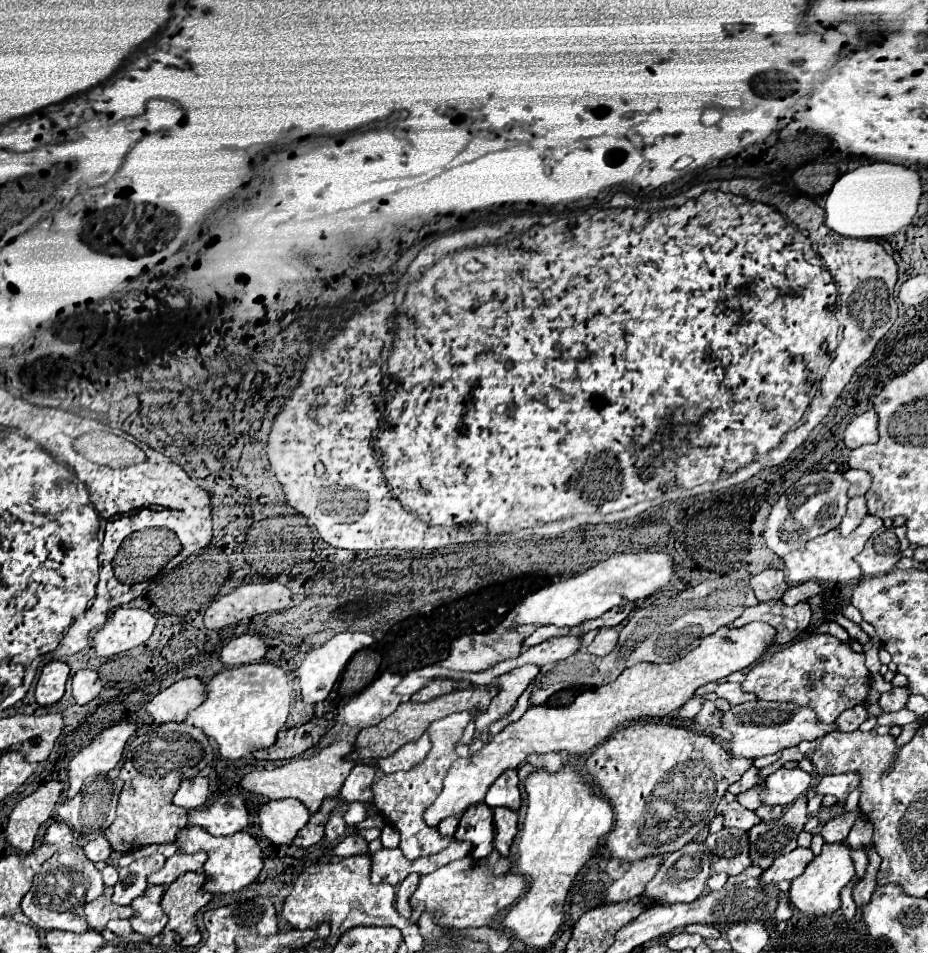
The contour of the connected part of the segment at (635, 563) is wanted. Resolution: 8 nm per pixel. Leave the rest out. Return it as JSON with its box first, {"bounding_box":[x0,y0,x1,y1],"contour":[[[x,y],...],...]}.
{"bounding_box":[514,552,674,626],"contour":[[[636,552],[636,554],[616,554],[600,564],[596,564],[594,568],[580,572],[574,576],[574,586],[568,586],[568,580],[550,584],[534,594],[530,594],[528,598],[524,598],[518,606],[516,606],[516,616],[514,616],[514,624],[516,626],[524,626],[524,624],[540,624],[540,626],[578,626],[586,620],[598,618],[604,612],[608,612],[610,608],[622,606],[626,602],[640,602],[648,596],[652,596],[654,592],[658,592],[660,588],[664,588],[674,570],[672,570],[674,562],[668,554],[662,552]]]}

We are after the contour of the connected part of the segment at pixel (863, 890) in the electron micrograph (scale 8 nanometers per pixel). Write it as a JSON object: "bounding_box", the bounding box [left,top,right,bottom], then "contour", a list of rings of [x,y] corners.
{"bounding_box":[854,846,880,906],"contour":[[[864,846],[864,852],[868,854],[868,868],[862,876],[862,880],[856,884],[854,888],[854,902],[856,906],[864,906],[870,902],[870,896],[876,888],[876,874],[878,874],[878,868],[880,868],[880,856],[876,854],[874,846]]]}

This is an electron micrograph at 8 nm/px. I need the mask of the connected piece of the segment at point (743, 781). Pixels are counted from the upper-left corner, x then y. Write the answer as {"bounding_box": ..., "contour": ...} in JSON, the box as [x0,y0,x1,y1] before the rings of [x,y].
{"bounding_box":[728,768,758,794],"contour":[[[750,768],[738,782],[734,782],[730,788],[728,788],[728,792],[732,792],[732,794],[740,794],[740,792],[746,792],[748,788],[752,788],[754,784],[756,784],[756,780],[758,780],[758,768]]]}

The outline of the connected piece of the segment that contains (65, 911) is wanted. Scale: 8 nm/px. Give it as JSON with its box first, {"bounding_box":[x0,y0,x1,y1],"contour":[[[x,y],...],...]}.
{"bounding_box":[22,822,104,933],"contour":[[[54,822],[46,836],[46,844],[56,844],[56,854],[44,862],[42,870],[34,876],[30,892],[22,900],[22,912],[32,920],[34,926],[42,930],[70,930],[70,932],[84,933],[89,929],[84,914],[84,904],[98,898],[104,890],[102,874],[96,870],[94,862],[90,862],[76,842],[72,830],[64,822]]]}

